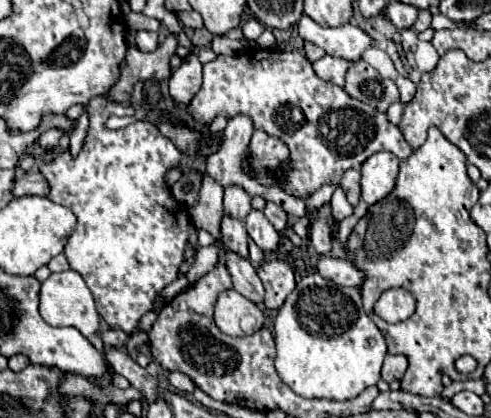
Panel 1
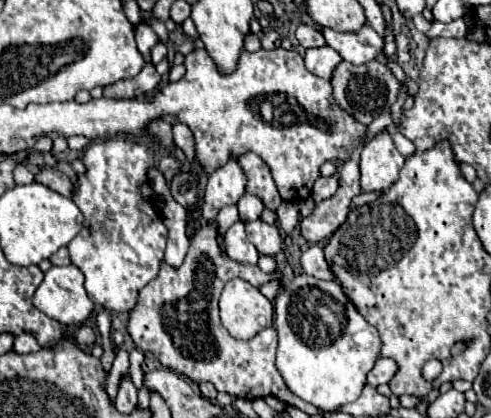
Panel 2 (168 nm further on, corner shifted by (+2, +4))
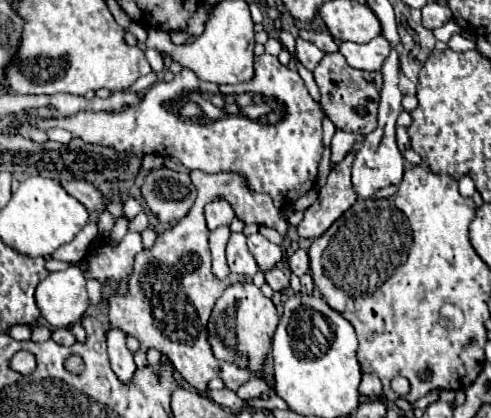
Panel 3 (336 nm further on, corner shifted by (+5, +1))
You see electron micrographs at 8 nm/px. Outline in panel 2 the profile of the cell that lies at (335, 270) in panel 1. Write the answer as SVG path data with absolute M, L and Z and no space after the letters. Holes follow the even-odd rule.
M313 245L307 251L303 251L301 255L301 267L307 275L317 277L317 279L335 279L331 265L327 263L325 255L323 255L323 247L321 245Z

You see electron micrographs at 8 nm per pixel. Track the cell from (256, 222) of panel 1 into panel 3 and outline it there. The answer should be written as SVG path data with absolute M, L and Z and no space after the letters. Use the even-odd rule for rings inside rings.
M260 232L248 236L248 248L250 248L252 256L256 258L258 268L260 268L262 272L274 268L274 266L284 258L282 248L276 246L276 244L272 244L270 240L266 240Z

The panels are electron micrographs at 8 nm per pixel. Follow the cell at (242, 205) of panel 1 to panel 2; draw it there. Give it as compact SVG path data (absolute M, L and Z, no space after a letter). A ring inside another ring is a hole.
M235 205L223 207L223 211L219 211L219 215L217 215L217 219L215 219L215 225L219 227L219 235L225 235L225 231L227 231L235 221L239 221L237 207L235 207Z

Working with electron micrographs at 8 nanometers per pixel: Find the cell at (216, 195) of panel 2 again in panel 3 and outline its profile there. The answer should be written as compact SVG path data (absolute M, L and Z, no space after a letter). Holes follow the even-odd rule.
M214 200L214 202L206 204L204 212L206 212L206 222L208 222L210 230L214 230L222 224L230 224L234 218L234 210L232 210L232 206L228 206L226 200Z

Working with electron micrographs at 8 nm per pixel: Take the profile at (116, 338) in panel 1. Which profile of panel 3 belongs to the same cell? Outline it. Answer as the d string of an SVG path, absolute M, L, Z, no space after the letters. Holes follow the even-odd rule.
M60 328L60 330L54 330L54 332L52 332L52 338L54 338L58 344L62 344L62 346L72 346L72 344L76 342L74 334L72 334L68 328Z

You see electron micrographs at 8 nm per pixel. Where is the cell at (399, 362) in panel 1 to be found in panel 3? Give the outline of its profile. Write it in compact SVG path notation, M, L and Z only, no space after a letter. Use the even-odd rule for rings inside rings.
M364 374L360 382L360 394L364 396L380 396L382 394L382 384L376 374Z

